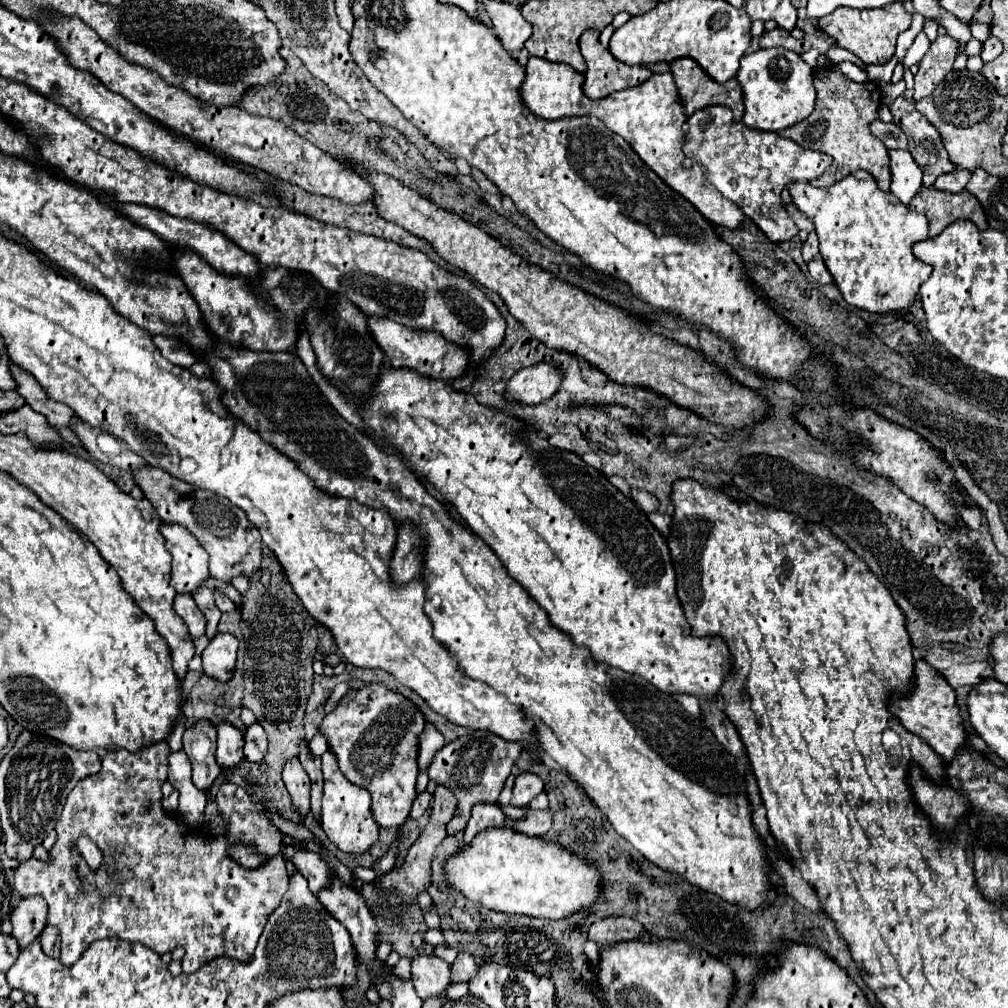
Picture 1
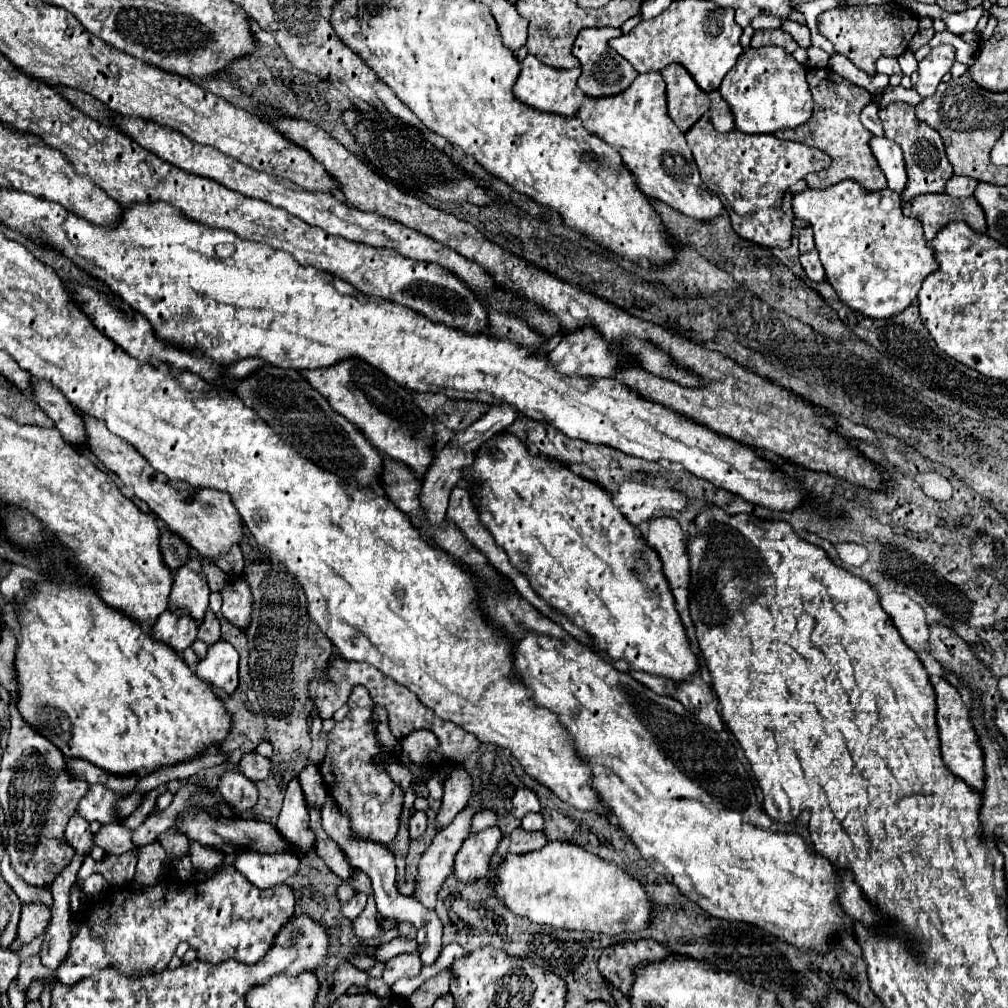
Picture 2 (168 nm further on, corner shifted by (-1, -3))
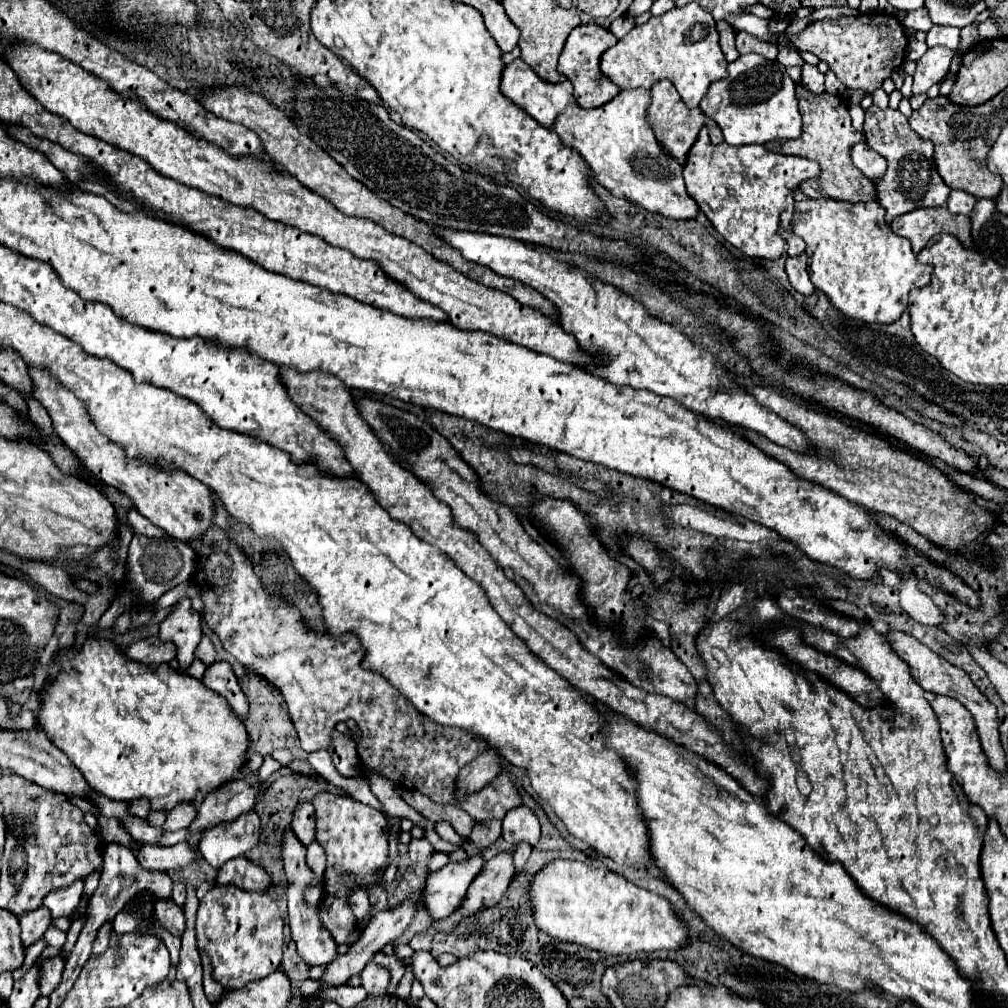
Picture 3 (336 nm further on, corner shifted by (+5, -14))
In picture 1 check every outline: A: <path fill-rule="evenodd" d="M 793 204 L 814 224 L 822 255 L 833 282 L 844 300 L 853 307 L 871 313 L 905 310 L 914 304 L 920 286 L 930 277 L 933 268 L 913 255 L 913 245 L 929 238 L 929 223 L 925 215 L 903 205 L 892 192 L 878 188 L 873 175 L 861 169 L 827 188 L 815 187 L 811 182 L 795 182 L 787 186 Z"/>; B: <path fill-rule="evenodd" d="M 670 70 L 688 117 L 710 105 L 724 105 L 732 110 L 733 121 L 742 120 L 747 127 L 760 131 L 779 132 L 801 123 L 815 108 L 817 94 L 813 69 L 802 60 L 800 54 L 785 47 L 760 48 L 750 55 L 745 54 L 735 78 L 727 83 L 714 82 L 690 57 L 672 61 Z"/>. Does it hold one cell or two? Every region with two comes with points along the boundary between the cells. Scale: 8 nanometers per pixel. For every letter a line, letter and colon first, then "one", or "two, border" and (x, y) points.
A: one
B: two, border (735, 77), (743, 94), (744, 111), (741, 119)

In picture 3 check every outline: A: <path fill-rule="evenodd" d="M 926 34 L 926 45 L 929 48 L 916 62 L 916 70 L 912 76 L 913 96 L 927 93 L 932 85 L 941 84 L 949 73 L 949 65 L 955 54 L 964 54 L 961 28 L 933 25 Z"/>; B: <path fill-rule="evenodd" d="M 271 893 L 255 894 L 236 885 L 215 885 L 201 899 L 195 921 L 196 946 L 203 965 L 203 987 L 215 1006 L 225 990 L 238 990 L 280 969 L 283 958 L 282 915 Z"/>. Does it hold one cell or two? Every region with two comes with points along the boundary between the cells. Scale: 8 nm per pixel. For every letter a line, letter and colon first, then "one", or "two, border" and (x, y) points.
A: two, border (929, 48), (941, 45), (955, 53)
B: two, border (200, 954), (204, 952), (207, 955), (210, 960), (210, 974), (225, 989)

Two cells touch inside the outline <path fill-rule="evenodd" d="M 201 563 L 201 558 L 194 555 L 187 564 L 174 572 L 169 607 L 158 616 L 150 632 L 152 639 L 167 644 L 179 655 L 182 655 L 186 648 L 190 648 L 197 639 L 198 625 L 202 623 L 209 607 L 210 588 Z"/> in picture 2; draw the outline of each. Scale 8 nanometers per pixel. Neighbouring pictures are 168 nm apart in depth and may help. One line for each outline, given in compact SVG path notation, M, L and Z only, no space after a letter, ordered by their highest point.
M194 555L187 564L174 572L168 607L172 612L183 611L199 624L208 610L210 597L201 563L201 558Z
M164 610L151 630L152 639L167 644L175 653L182 655L197 639L199 623L183 611Z

